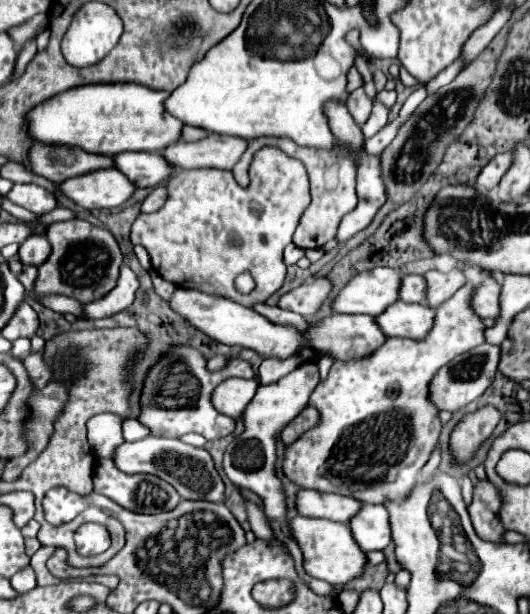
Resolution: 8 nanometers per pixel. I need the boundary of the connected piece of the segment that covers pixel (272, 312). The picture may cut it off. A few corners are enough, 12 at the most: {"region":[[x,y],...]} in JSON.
{"region":[[253,304],[253,310],[275,324],[291,324],[305,330],[307,322],[301,314],[279,306]]}

